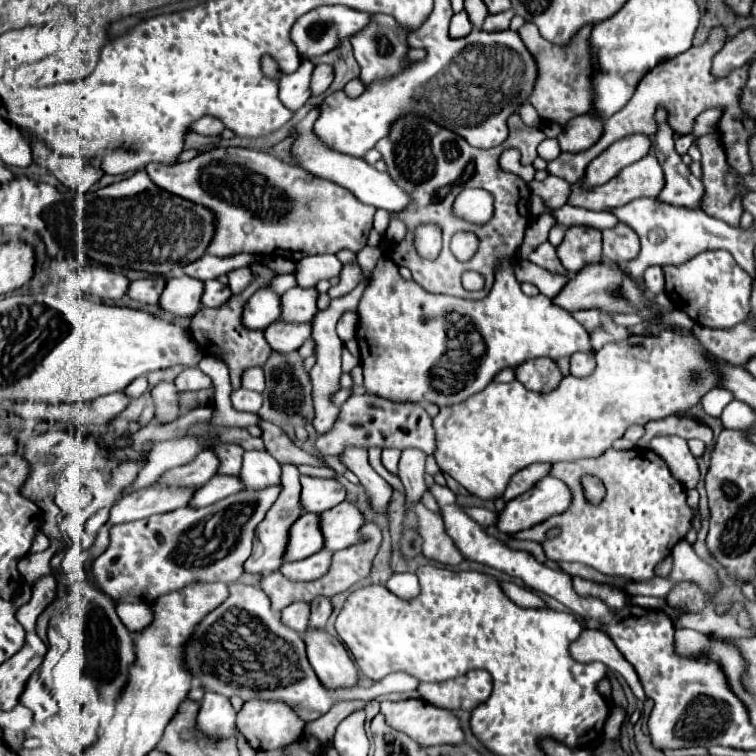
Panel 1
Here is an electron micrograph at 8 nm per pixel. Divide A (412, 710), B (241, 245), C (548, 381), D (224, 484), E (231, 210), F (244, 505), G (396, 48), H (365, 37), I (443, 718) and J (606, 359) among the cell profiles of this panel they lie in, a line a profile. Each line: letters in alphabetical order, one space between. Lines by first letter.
A I
B E
C
D
F
G H
J

